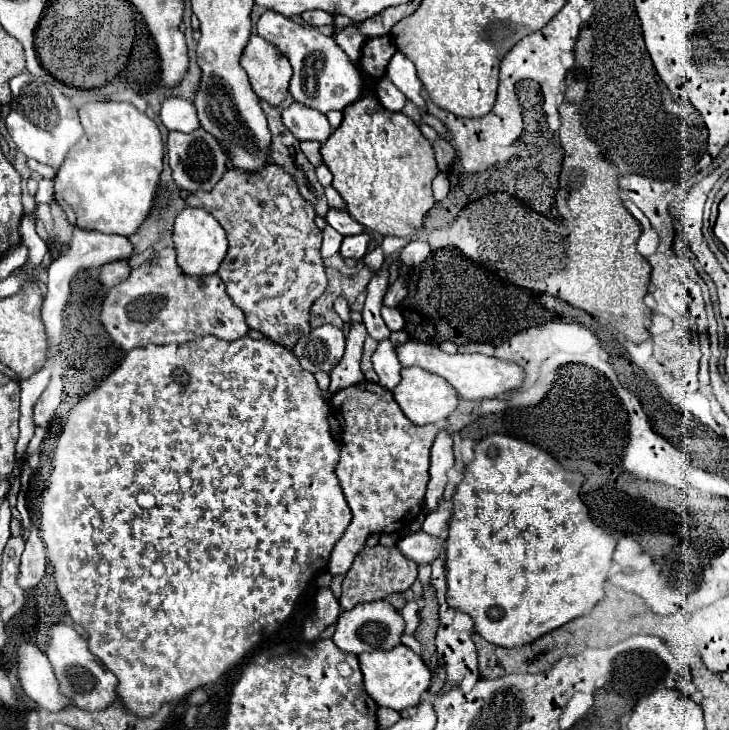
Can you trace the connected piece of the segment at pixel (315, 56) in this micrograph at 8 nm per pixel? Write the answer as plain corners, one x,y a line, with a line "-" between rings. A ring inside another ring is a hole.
270,10
260,16
256,32
258,36
274,44
290,60
294,68
294,76
290,80
290,94
296,102
326,114
330,110
344,110
348,104
356,102
362,96
362,74
332,36
324,36
314,26
302,26
292,18
278,16

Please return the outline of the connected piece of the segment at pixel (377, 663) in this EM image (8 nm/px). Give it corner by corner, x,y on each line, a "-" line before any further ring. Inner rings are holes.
398,644
392,650
376,650
370,654
360,654
358,660
360,660
360,670
364,674
364,688
378,706
386,706
398,712
412,708
430,688
432,672
424,664
424,660
404,644

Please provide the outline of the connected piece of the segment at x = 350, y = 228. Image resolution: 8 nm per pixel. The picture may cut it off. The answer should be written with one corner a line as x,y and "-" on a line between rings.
330,208
328,216
326,216
326,222
336,230
340,232
342,236
352,236
352,234
360,234
362,232
362,226
358,222
354,222
354,218
344,212
344,210
334,210

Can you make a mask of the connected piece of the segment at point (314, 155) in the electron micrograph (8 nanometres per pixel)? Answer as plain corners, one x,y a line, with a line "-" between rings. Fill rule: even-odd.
302,142
300,148
306,154
306,158
312,162
312,166
320,166
322,164
322,156
320,156
320,142

